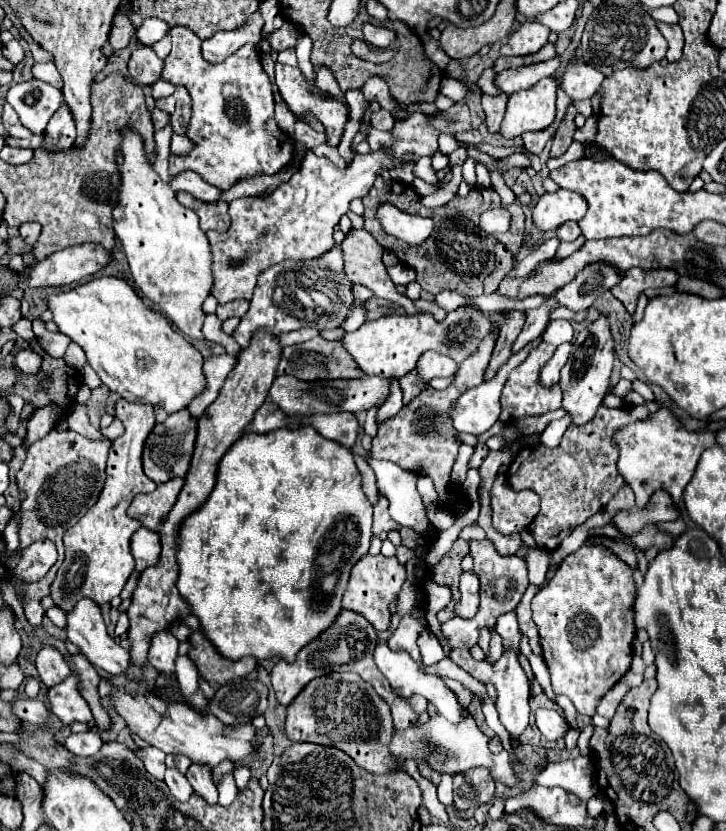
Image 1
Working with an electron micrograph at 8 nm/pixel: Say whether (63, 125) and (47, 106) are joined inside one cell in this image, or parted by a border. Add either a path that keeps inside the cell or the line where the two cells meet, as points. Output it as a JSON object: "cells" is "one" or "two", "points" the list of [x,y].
{"cells":"two","points":[[43,136],[45,128],[48,126],[49,120],[53,117],[53,114],[55,114],[55,112],[57,112],[57,110],[64,103]]}

